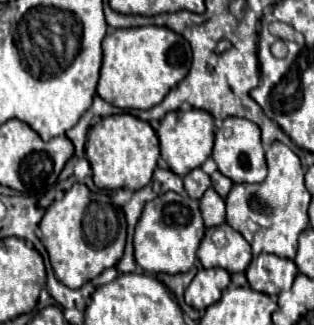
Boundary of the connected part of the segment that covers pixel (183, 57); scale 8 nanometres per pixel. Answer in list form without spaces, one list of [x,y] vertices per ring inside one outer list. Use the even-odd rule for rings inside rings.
[[[165,26],[117,28],[103,40],[103,66],[97,94],[123,110],[147,110],[157,106],[167,92],[177,86],[191,68],[191,48],[187,40]]]

